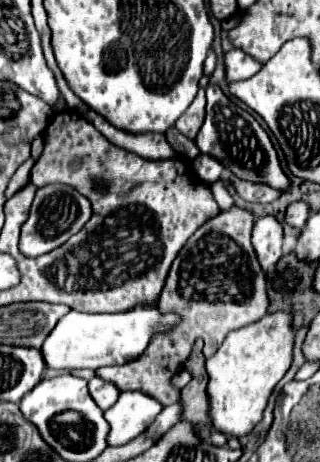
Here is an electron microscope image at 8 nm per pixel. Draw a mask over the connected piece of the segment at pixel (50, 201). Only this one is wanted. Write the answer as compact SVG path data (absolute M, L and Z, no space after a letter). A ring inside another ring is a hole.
M48 184L38 188L36 198L32 202L30 218L22 226L20 234L20 250L28 258L36 258L40 254L46 254L58 246L62 246L70 236L82 230L82 226L90 220L92 206L86 196L82 196L78 190L66 184Z

